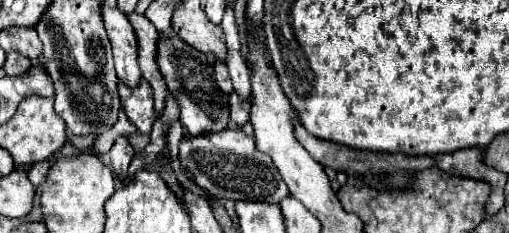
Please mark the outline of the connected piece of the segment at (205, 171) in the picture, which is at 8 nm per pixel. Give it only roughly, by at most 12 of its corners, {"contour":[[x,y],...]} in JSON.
{"contour":[[241,129],[183,135],[179,159],[219,199],[289,197]]}

